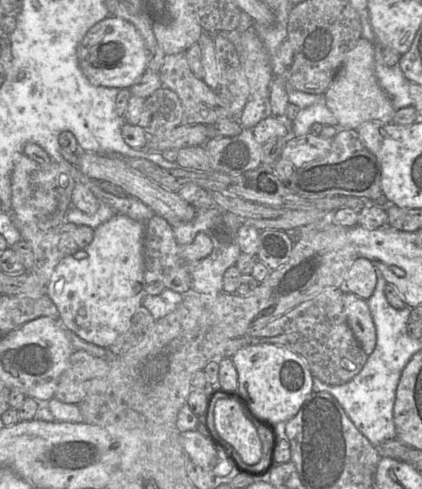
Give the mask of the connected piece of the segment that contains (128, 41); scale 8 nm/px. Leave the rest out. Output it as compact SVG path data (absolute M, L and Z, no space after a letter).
M109 16L95 24L77 48L79 66L94 86L129 89L146 71L147 50L136 27L125 19Z

